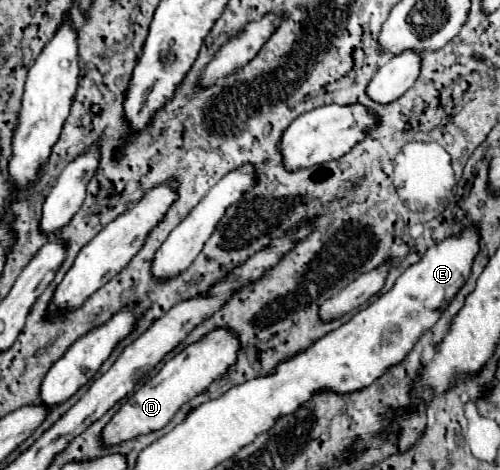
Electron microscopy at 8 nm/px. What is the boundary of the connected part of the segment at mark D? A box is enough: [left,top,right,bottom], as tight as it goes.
[101,328,239,446]

